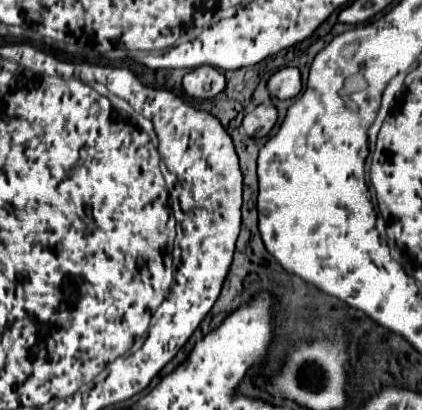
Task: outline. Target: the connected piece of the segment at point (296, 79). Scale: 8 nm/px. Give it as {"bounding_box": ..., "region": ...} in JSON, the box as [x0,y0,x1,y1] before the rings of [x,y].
{"bounding_box":[268,68,302,98],"region":[[[282,68],[268,80],[268,90],[280,98],[294,98],[302,90],[302,76],[298,68]]]}

